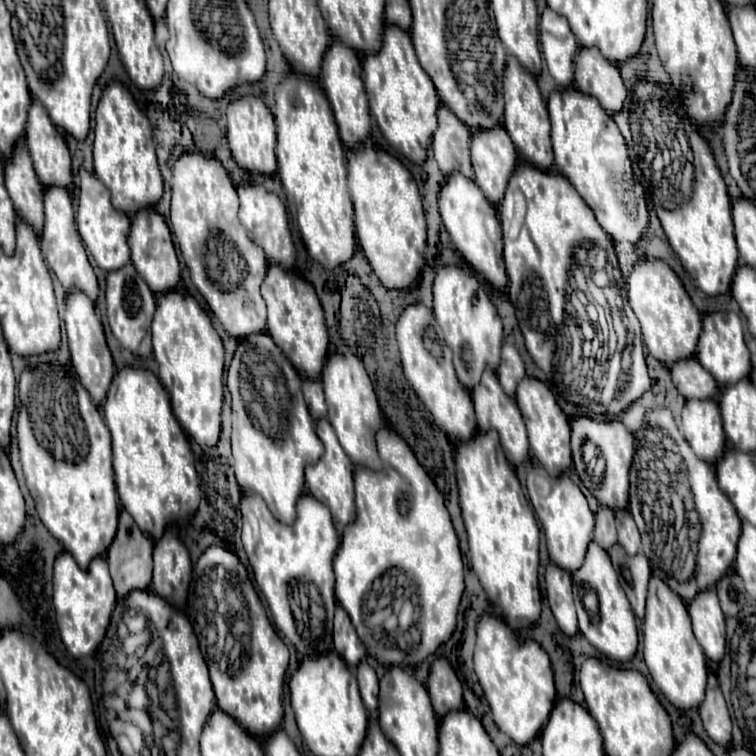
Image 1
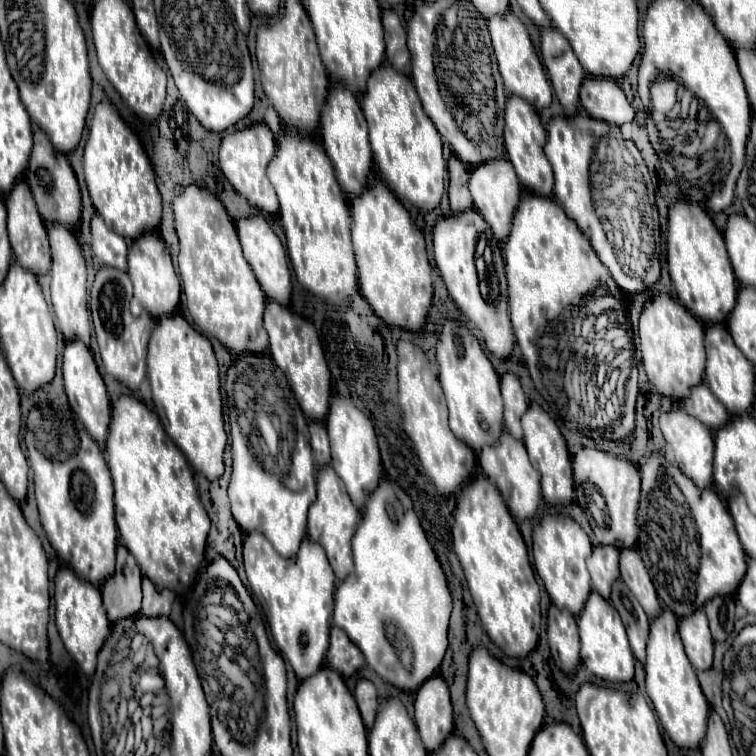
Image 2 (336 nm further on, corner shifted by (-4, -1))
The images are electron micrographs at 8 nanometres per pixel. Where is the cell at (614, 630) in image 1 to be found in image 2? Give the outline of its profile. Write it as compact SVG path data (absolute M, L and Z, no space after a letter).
M591 591L577 621L579 621L579 635L581 635L581 659L587 665L587 669L605 681L613 681L613 683L631 681L635 657L617 609L607 599L603 599L597 591Z

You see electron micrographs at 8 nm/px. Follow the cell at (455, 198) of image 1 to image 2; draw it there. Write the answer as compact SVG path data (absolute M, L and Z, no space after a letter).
M473 209L455 213L451 217L441 217L433 227L433 255L451 299L461 309L461 320L467 323L469 330L481 341L486 351L497 357L509 357L515 347L515 335L509 319L505 291L499 295L495 303L485 301L479 291L479 279L475 269L475 245L479 235L487 227L489 225L485 223L485 219Z

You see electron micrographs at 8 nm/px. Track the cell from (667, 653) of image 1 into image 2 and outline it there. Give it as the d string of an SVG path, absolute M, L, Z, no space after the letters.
M667 607L661 609L659 617L651 619L645 673L647 673L647 695L659 715L663 729L669 733L675 745L697 747L703 741L709 703L701 691L697 673L691 667L691 661L687 659L687 653L679 635L679 619Z

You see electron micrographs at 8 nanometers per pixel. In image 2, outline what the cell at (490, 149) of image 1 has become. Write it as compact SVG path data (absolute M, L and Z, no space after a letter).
M491 159L487 163L477 165L471 171L471 181L469 181L469 191L475 203L475 209L487 219L491 225L495 237L503 241L509 235L511 229L511 215L515 211L515 203L519 203L519 193L521 193L521 183L515 175L515 169L507 159Z

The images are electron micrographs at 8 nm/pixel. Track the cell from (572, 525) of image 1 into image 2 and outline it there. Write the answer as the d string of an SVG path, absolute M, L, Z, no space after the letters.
M545 511L539 517L539 523L533 531L533 557L535 557L535 569L545 583L545 589L551 597L551 601L557 607L569 609L571 613L579 615L583 609L583 603L587 601L587 595L591 593L591 577L587 571L587 557L591 555L593 545L583 531L583 527L557 511Z

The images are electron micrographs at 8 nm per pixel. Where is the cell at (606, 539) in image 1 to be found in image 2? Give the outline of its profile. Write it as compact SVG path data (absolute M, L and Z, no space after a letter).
M597 545L593 549L591 559L587 561L591 579L593 579L593 589L601 593L605 599L609 599L611 593L611 583L619 577L619 551L617 547L609 545Z

